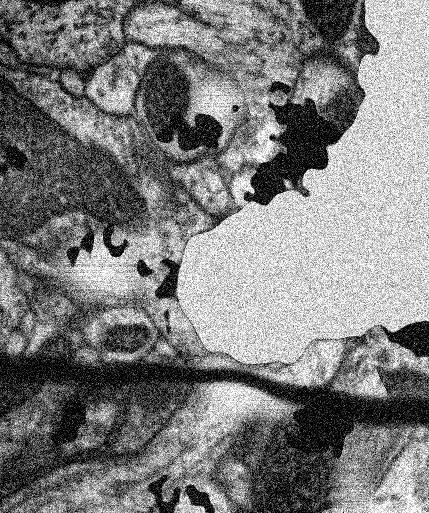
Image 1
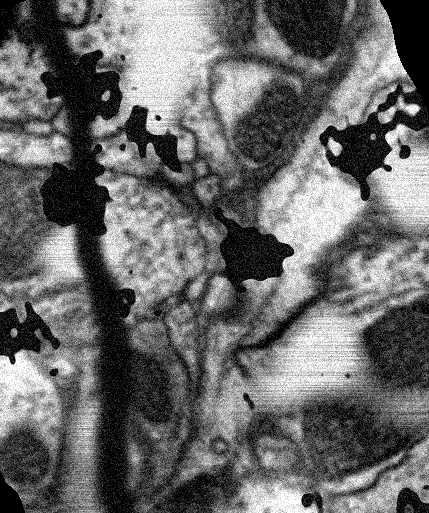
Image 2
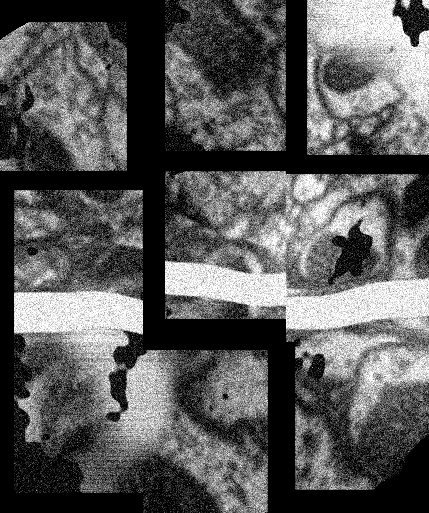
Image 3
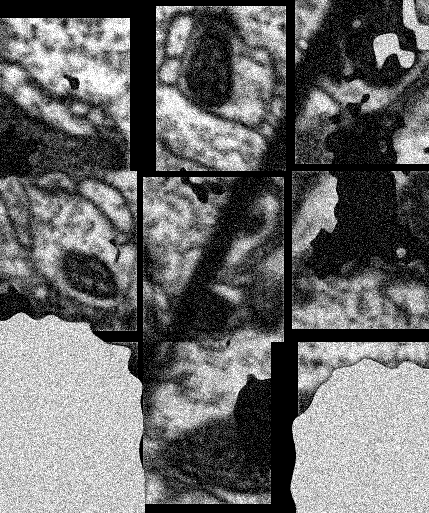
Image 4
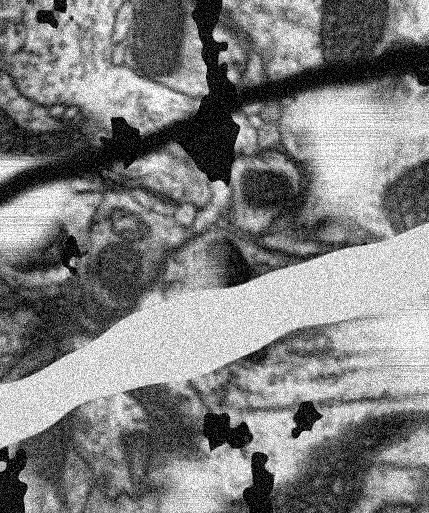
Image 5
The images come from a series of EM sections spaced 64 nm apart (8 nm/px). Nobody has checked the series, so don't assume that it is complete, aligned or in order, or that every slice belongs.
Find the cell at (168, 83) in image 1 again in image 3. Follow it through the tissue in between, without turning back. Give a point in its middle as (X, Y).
(354, 78)

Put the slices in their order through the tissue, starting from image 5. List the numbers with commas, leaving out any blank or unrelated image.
5, 4, 3, 2, 1

